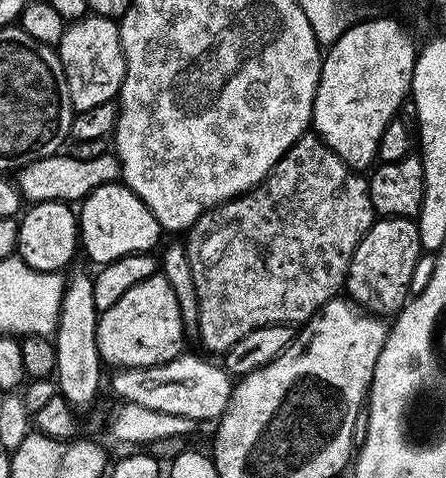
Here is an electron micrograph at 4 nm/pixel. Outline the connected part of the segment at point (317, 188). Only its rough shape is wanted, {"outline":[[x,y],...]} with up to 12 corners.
{"outline":[[302,136],[186,233],[199,340],[347,283],[368,177]]}

